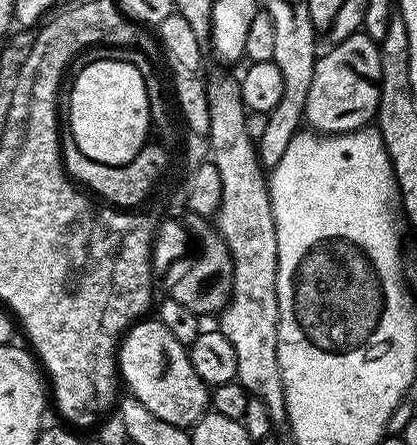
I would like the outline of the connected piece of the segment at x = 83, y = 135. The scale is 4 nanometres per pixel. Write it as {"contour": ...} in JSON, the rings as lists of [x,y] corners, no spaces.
{"contour":[[[101,60],[88,64],[72,76],[70,117],[67,126],[75,137],[75,145],[90,163],[123,165],[145,146],[151,133],[149,101],[145,77],[127,61]]]}

